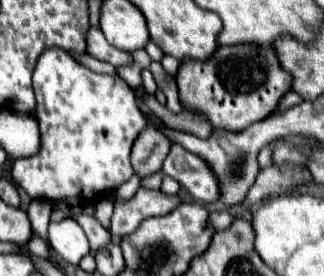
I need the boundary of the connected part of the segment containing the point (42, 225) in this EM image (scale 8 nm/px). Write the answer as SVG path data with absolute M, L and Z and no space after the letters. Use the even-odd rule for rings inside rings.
M33 199L26 213L33 231L48 243L48 226L52 214L52 204L44 199Z

